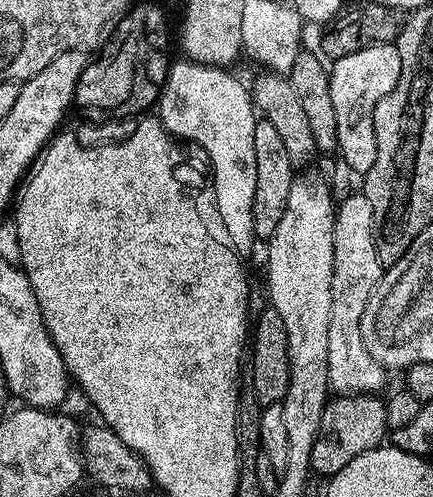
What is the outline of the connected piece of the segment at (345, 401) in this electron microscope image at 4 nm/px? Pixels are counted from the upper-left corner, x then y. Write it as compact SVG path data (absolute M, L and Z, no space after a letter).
M377 394L338 395L327 402L324 417L320 421L320 433L316 445L312 445L311 472L315 476L332 477L360 453L383 446L388 435L386 405Z

